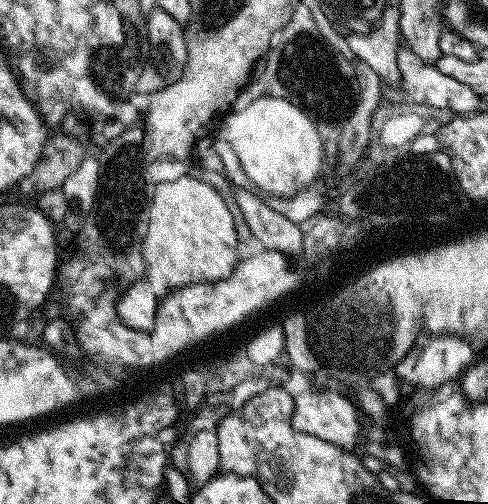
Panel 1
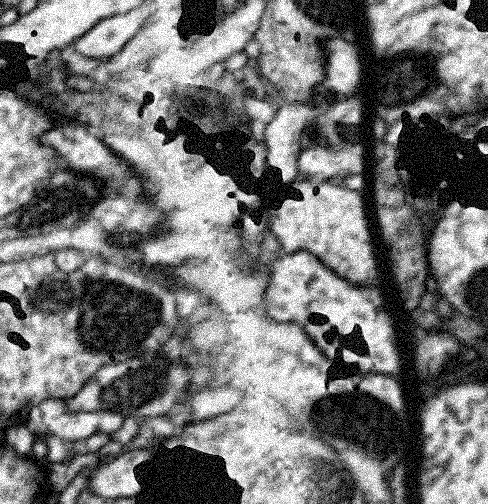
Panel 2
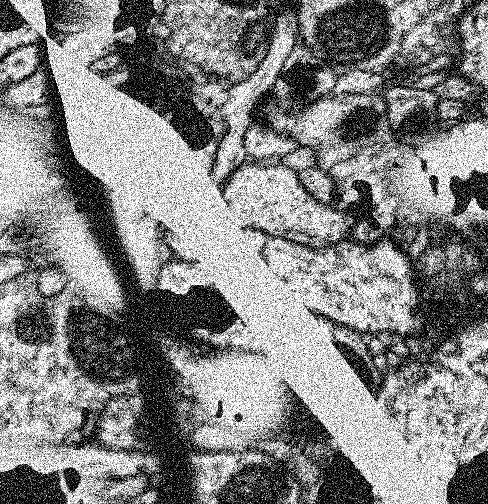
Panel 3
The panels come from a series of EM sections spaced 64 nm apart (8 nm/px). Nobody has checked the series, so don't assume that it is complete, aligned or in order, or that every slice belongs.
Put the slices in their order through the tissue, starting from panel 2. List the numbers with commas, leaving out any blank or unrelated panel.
2, 3, 1

